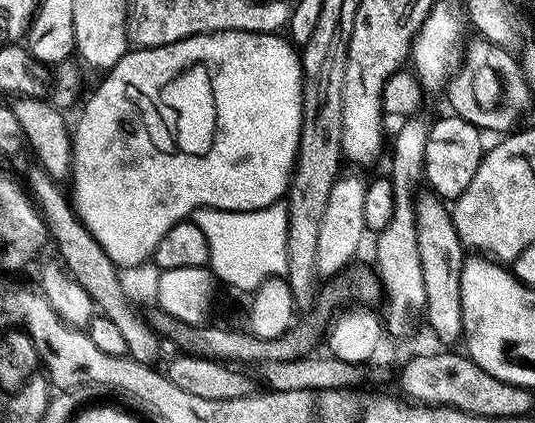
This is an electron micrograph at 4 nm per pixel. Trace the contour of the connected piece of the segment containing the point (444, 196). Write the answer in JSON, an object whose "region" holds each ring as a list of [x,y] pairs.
{"region":[[[447,115],[437,125],[433,124],[428,130],[426,143],[426,163],[424,176],[433,194],[445,203],[455,203],[474,183],[474,175],[478,175],[478,167],[484,161],[486,144],[485,134],[477,125],[471,125],[466,119],[455,115]]]}

